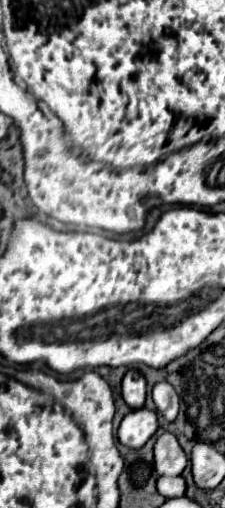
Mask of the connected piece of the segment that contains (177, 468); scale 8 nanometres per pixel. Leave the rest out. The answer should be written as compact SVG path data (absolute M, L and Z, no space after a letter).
M164 433L156 439L154 459L156 459L156 471L168 477L182 475L182 471L188 465L188 457L172 433Z

